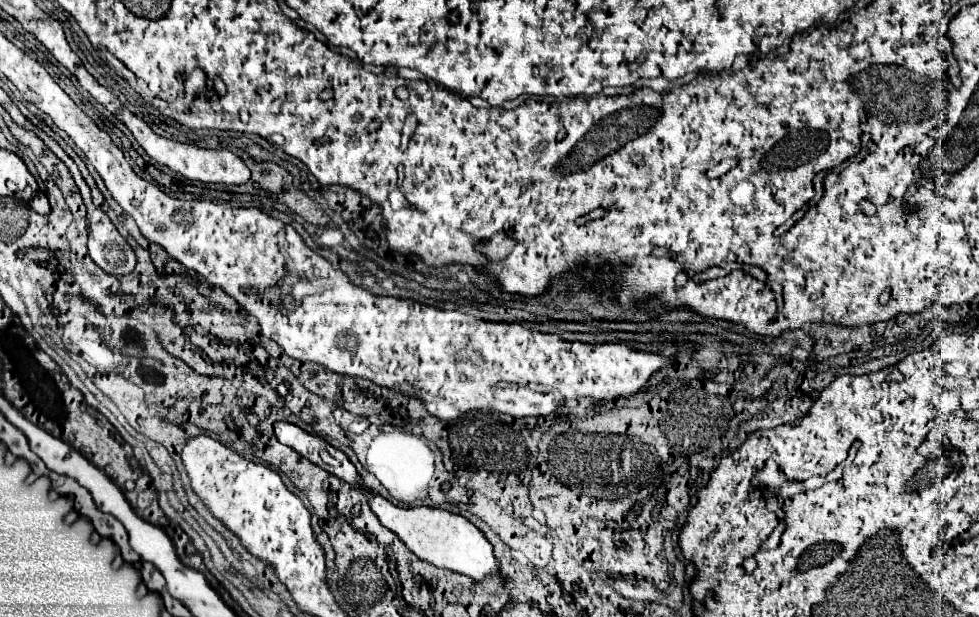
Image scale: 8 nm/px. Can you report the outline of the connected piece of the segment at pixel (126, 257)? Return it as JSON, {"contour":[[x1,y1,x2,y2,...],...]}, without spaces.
{"contour":[[75,170,75,174,71,174,81,196,83,202,87,206,87,250,89,256,107,272,113,276,125,276,129,272,133,272,137,260,135,260,135,252,129,248,127,240,117,232,117,228,113,226,113,222,99,210,95,208,95,204,91,202,91,192,85,184,85,180,81,178,79,170]]}

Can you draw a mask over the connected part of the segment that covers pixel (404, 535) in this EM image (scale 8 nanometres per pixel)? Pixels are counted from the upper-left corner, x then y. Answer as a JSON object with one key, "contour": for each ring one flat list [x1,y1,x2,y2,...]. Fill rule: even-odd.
{"contour":[[367,492,367,498,379,522,393,534,397,534,399,540,421,560,427,560,437,568,449,568,453,572,465,574,477,582,489,574,497,574,497,560,493,556,493,546,479,532,479,528,473,526,467,518,451,514,441,508,427,508,427,506,397,508,383,496,375,496,371,492]]}

